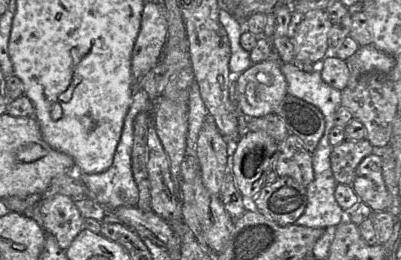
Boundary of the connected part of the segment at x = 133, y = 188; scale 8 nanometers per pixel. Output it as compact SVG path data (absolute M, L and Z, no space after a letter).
M135 88L132 103L124 119L122 133L116 147L112 165L101 173L78 173L79 178L88 189L87 198L113 210L122 206L136 206L138 204L139 189L132 171L133 123L137 114L148 110L151 105L152 102L149 95L143 89Z

